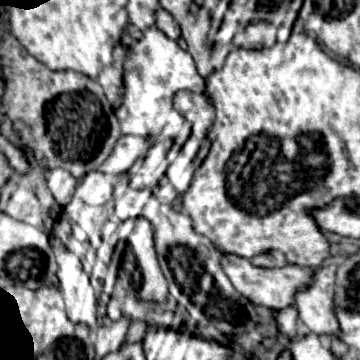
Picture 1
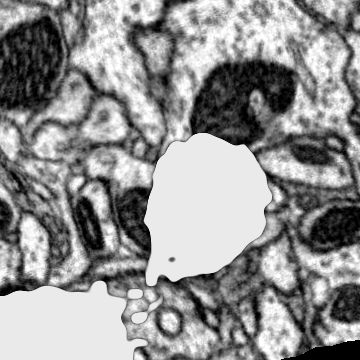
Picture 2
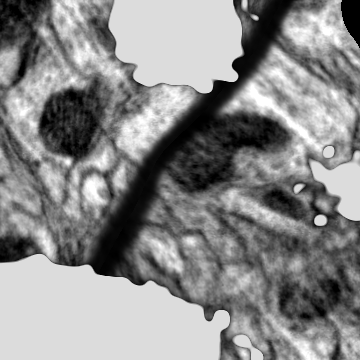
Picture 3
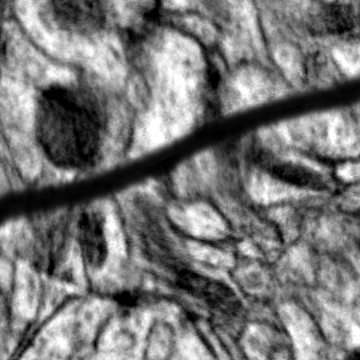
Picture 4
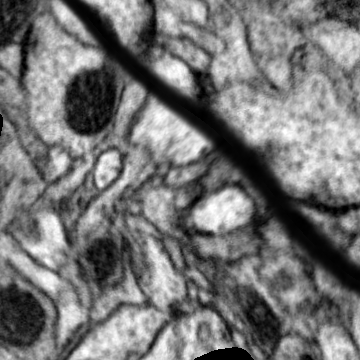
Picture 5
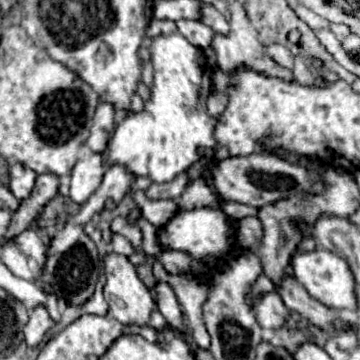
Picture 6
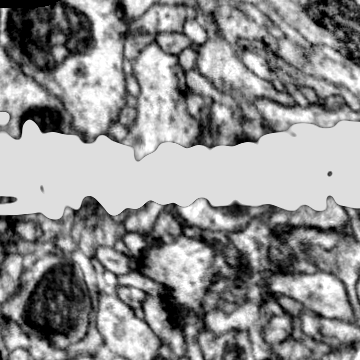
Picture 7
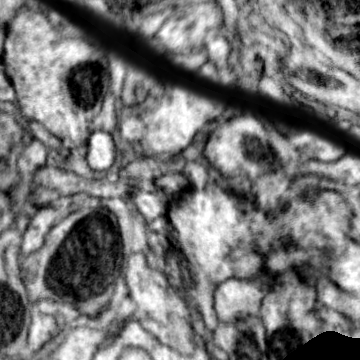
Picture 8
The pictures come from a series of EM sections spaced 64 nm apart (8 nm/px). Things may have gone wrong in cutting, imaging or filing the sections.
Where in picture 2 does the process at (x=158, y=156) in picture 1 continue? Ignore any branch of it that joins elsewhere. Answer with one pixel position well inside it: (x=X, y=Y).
(x=109, y=126)

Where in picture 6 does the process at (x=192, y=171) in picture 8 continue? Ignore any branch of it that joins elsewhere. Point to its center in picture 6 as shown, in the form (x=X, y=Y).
(x=197, y=194)

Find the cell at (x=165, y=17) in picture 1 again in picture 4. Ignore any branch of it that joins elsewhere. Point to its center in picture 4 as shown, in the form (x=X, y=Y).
(x=200, y=27)

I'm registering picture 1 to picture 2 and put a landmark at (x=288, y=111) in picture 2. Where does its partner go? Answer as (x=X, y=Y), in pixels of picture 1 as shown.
(x=324, y=168)

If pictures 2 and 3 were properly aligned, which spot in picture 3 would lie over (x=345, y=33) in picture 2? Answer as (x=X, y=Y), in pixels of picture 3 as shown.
(x=349, y=94)

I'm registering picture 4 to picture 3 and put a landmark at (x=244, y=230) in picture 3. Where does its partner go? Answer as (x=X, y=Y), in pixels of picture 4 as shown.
(x=279, y=217)

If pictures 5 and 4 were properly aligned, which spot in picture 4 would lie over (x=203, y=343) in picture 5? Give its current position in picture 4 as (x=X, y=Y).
(x=158, y=337)

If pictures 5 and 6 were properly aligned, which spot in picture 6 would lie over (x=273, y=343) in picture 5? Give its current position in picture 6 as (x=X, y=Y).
(x=243, y=354)

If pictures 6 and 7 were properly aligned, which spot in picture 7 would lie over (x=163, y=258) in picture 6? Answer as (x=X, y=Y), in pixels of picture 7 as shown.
(x=154, y=286)

